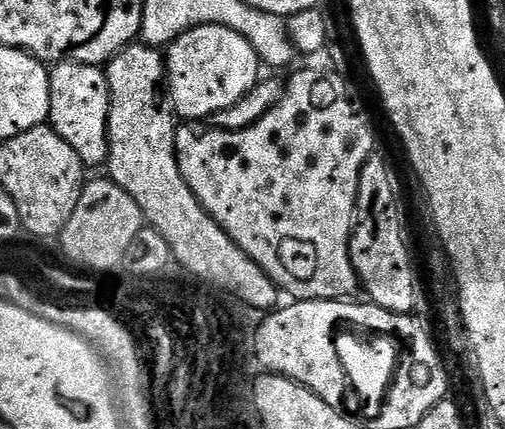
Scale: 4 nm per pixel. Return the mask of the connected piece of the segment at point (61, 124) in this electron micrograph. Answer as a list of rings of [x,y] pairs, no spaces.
[[[59,62],[52,67],[53,112],[52,129],[77,152],[86,164],[101,162],[111,154],[109,142],[109,109],[114,109],[115,94],[109,75],[100,65],[88,66],[86,62]]]

